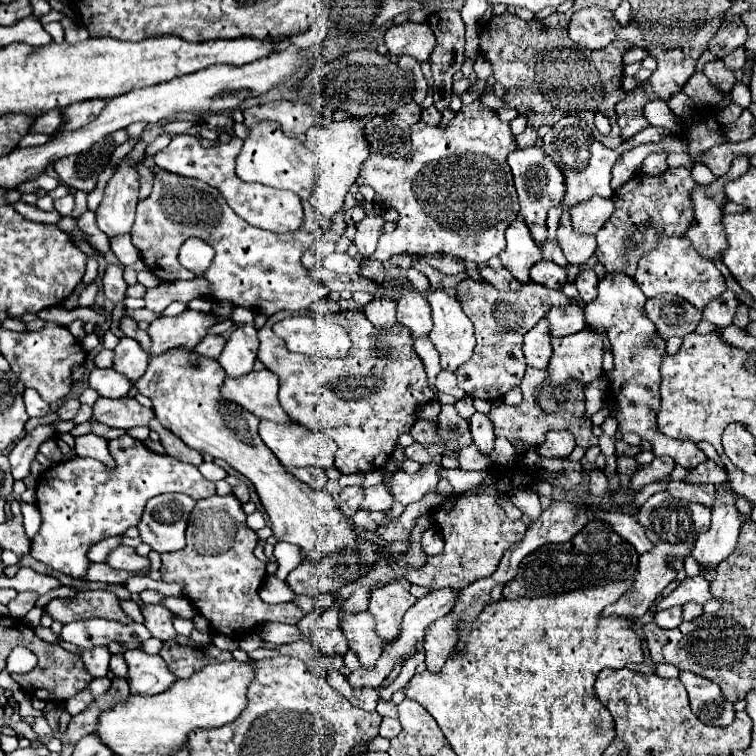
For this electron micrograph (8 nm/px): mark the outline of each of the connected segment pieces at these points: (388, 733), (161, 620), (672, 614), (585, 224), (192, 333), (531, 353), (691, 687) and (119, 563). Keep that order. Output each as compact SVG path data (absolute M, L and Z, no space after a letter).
M383 718L381 722L381 730L379 730L379 736L383 738L395 738L397 734L401 732L401 722L397 718Z
M141 604L141 614L143 614L145 626L153 634L153 638L157 638L161 642L175 638L177 632L171 624L173 614L165 606L161 606L161 604Z
M673 606L673 608L657 612L655 618L653 618L653 622L659 628L675 628L681 622L681 606Z
M593 196L587 204L579 204L579 206L569 210L571 226L579 234L595 236L603 228L605 220L609 220L613 210L615 210L613 208L613 200L601 198L601 196Z
M185 310L179 316L159 316L147 328L151 338L149 354L159 356L173 348L191 350L207 336L209 326L213 326L213 320L195 310Z
M539 320L523 338L523 356L531 368L547 368L551 358L551 336L547 336L547 320Z
M681 672L679 680L689 692L689 702L693 714L711 726L727 726L735 718L735 708L731 702L723 700L723 694L719 692L717 684L703 678L695 676L691 672Z
M117 546L113 548L109 554L107 554L107 560L105 560L111 568L117 568L117 570L127 570L127 572L143 572L143 570L149 570L151 564L149 564L149 558L143 558L143 556L137 556L133 548L129 546Z

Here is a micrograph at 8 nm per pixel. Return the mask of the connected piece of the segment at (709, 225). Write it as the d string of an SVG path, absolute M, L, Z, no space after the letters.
M735 158L731 170L727 172L727 176L717 178L717 180L715 180L713 184L709 184L709 186L695 188L695 192L693 192L695 220L693 220L693 226L691 226L685 234L687 234L687 238L691 240L693 248L695 248L703 258L707 258L707 260L711 260L711 262L721 260L721 256L723 256L723 252L725 252L725 248L727 248L725 232L723 232L723 226L721 226L721 216L723 216L723 212L721 212L721 202L723 202L723 196L725 196L725 184L727 184L729 180L739 178L739 176L745 174L749 168L751 168L749 158Z

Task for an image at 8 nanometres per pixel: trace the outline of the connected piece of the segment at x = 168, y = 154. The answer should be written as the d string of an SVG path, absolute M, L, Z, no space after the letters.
M177 134L177 136L173 136L173 140L169 142L167 148L163 148L155 154L153 160L163 170L169 170L169 172L175 172L175 174L181 174L181 176L187 176L187 178L205 180L207 184L219 188L223 192L227 204L243 220L247 220L251 226L271 230L271 232L293 232L293 230L297 230L303 222L303 208L301 208L299 196L295 196L293 192L263 186L263 184L257 184L257 182L243 182L235 174L235 158L237 158L241 146L243 146L243 140L233 136L229 142L215 144L211 148L203 148L195 136Z

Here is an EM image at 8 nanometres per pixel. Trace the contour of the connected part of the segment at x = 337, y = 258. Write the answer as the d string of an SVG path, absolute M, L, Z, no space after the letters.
M333 252L333 254L329 254L325 260L323 260L323 266L325 268L329 268L329 270L333 270L333 272L339 272L339 274L355 274L355 272L359 272L359 268L361 268L361 264L359 262L355 262L349 254L339 254L339 252Z

